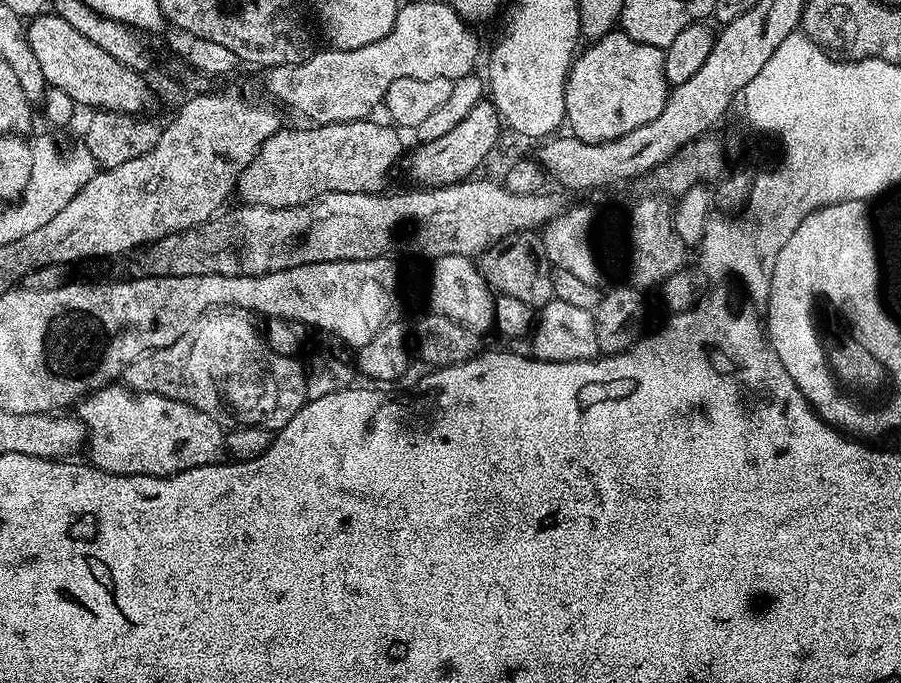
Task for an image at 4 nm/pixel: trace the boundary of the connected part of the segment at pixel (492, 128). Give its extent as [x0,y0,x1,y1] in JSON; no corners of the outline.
[407,99,502,188]

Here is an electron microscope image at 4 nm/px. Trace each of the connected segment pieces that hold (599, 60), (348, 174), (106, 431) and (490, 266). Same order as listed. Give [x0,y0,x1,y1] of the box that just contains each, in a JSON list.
[[565,30,670,144],[234,118,402,208],[78,382,225,476],[478,231,553,310]]

